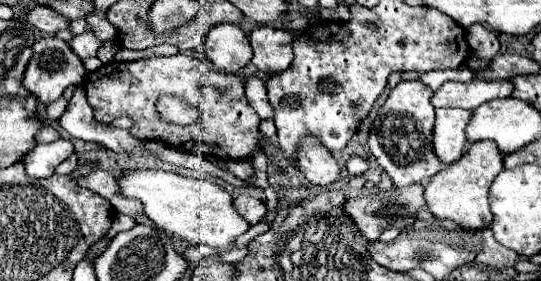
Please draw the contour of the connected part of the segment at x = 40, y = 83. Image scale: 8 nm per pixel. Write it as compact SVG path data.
M41 38L39 42L33 44L33 58L27 64L25 70L25 78L23 78L23 86L43 104L51 104L53 100L57 100L63 90L71 84L81 84L85 80L85 66L81 62L81 58L71 50L71 46L65 40L59 38Z

